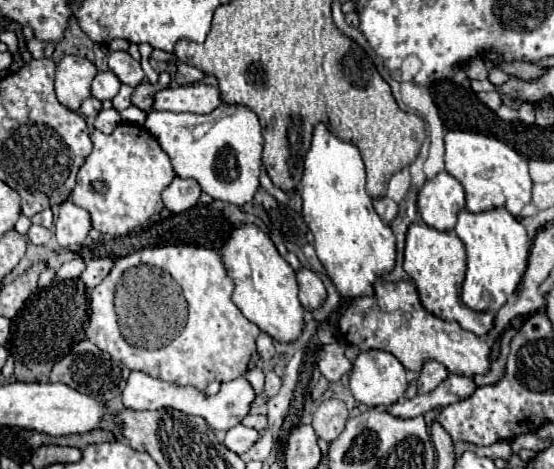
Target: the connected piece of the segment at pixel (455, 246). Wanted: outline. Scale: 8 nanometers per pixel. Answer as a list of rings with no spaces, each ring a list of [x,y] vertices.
[[[414,223],[406,235],[406,251],[404,251],[404,271],[412,277],[420,303],[432,315],[444,321],[456,321],[462,329],[476,333],[478,337],[486,337],[494,323],[494,313],[472,311],[462,303],[460,291],[466,275],[466,249],[464,243],[454,233],[436,231],[424,223]]]

